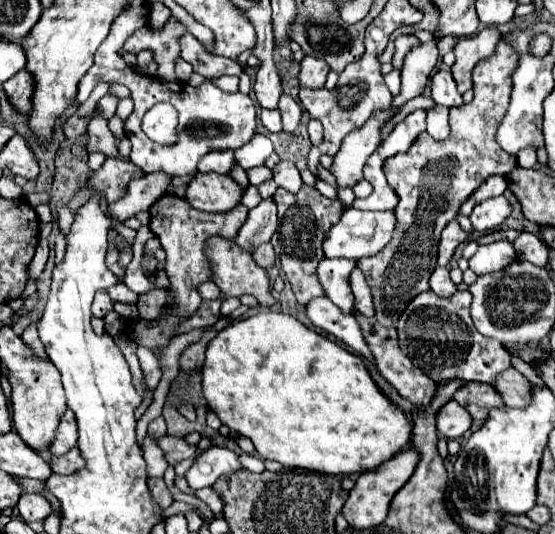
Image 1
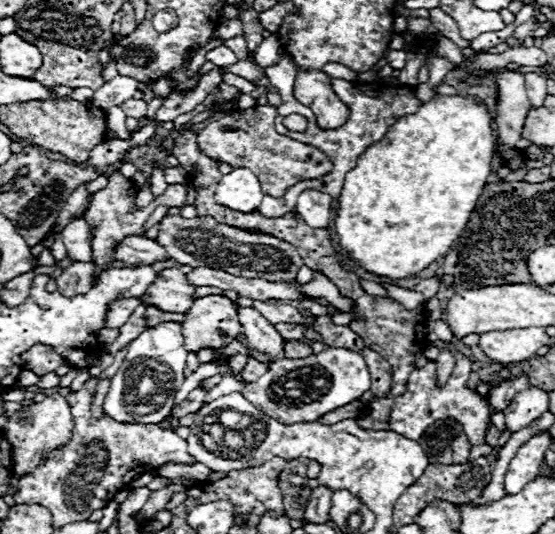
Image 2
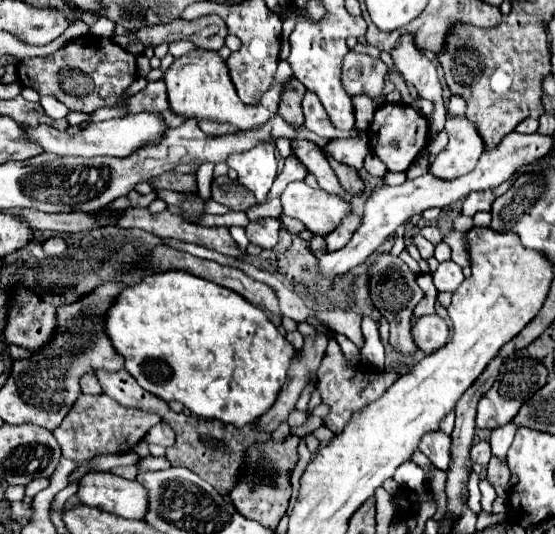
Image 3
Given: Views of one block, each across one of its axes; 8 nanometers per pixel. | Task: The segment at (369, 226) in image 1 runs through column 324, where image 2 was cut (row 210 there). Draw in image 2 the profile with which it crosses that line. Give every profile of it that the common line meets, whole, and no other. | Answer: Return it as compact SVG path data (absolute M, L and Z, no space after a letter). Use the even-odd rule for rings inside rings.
M234 168L218 182L214 200L240 212L254 212L258 210L262 196L264 192L260 188L258 178L248 168Z

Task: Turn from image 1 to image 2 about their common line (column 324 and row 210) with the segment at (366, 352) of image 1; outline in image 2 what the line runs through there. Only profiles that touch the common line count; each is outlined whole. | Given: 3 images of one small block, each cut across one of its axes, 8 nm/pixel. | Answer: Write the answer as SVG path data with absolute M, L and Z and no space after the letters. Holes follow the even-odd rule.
M306 190L298 196L296 212L310 228L328 228L332 216L332 198L318 190Z

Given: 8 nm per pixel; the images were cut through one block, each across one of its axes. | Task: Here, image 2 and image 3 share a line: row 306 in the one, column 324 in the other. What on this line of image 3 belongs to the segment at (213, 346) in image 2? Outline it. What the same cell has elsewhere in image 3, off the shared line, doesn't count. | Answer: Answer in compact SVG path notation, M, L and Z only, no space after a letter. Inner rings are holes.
M292 182L282 192L284 214L298 218L306 230L318 236L330 234L340 226L346 214L352 214L352 204L336 194L314 190L306 182Z

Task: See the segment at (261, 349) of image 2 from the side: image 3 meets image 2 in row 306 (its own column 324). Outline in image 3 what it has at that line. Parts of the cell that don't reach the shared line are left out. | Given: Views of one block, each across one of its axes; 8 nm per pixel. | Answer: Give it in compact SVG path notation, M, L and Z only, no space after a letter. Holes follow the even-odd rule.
M350 214L342 220L342 224L330 232L328 236L324 236L324 242L326 242L326 252L334 252L334 250L340 250L346 246L346 242L352 238L352 234L356 232L356 228L360 226L360 218L356 214Z

